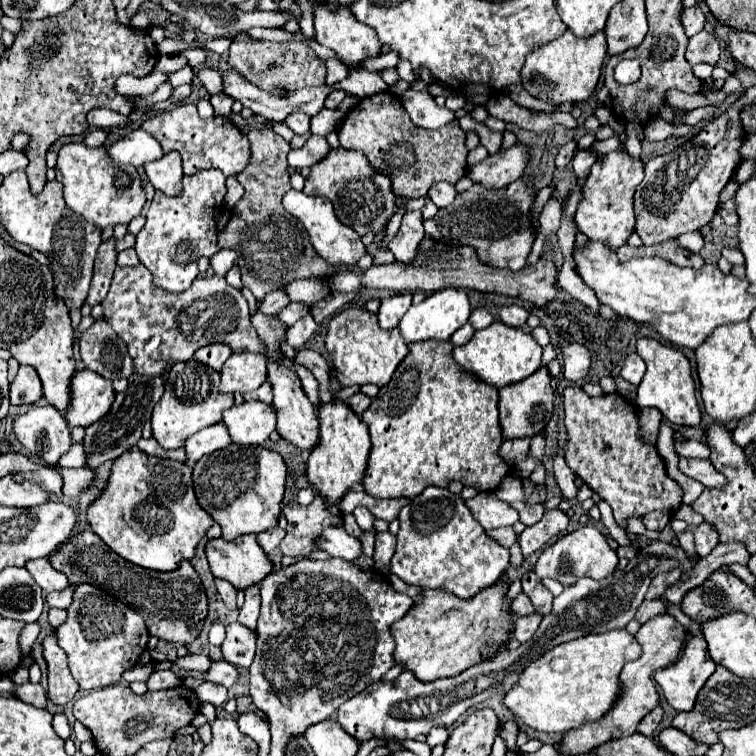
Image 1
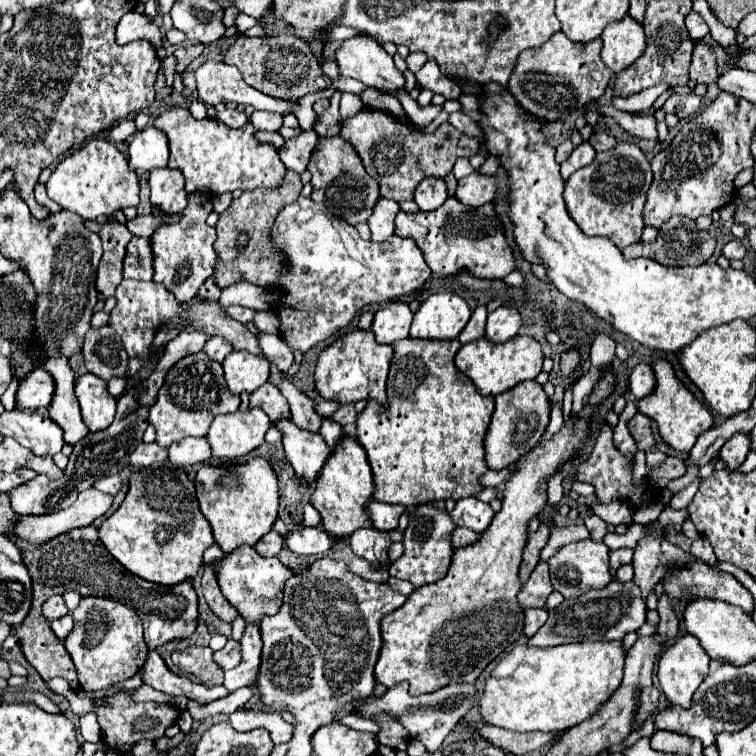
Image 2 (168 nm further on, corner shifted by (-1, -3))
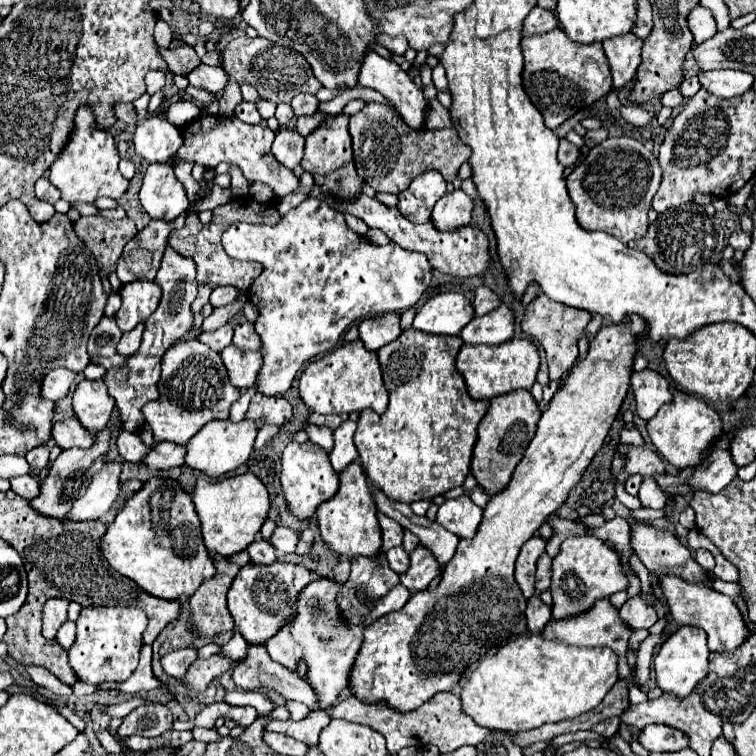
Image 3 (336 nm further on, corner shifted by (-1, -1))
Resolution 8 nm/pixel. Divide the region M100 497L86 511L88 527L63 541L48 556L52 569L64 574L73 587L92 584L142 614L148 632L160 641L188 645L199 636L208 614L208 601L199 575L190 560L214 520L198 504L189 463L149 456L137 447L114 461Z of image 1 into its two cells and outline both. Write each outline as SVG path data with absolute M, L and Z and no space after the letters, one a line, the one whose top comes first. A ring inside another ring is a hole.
M134 447L114 461L110 473L104 491L86 511L88 527L92 528L107 547L124 560L157 572L172 572L179 568L181 561L193 559L199 542L213 526L214 520L198 504L191 464L149 456Z
M86 527L73 538L63 541L48 556L52 569L64 574L73 587L92 584L116 600L142 614L148 632L160 641L175 645L188 645L199 636L208 614L208 601L199 575L188 560L172 572L143 569L118 556L105 542Z

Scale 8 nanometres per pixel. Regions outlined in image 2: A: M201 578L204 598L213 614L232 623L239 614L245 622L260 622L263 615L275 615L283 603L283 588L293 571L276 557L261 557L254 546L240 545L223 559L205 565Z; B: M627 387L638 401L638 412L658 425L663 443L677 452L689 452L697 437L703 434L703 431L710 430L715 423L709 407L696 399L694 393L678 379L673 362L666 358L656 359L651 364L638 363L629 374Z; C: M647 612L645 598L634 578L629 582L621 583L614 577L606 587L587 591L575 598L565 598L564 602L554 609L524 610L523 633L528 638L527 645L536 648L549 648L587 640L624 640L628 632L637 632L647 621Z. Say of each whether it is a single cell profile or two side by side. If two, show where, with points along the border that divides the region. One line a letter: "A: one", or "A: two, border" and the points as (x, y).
A: two, border (211, 565), (217, 585), (238, 613)
B: two, border (651, 364), (650, 368), (653, 372), (655, 384), (648, 394), (637, 399)
C: two, border (548, 610), (547, 619), (528, 639)

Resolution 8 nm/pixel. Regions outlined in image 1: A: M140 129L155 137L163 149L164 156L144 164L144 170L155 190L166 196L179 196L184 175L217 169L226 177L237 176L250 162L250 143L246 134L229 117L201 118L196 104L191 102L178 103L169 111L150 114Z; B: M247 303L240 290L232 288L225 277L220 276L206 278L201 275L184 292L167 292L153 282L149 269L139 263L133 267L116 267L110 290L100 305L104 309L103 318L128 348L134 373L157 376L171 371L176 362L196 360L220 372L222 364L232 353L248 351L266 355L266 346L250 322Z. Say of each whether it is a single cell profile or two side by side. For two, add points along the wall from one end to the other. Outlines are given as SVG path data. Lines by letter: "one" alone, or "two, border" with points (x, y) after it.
A: two, border (164, 154), (169, 151), (175, 151), (181, 158), (181, 169), (184, 174)
B: two, border (232, 352), (222, 342), (208, 343), (199, 347), (194, 352), (194, 359)

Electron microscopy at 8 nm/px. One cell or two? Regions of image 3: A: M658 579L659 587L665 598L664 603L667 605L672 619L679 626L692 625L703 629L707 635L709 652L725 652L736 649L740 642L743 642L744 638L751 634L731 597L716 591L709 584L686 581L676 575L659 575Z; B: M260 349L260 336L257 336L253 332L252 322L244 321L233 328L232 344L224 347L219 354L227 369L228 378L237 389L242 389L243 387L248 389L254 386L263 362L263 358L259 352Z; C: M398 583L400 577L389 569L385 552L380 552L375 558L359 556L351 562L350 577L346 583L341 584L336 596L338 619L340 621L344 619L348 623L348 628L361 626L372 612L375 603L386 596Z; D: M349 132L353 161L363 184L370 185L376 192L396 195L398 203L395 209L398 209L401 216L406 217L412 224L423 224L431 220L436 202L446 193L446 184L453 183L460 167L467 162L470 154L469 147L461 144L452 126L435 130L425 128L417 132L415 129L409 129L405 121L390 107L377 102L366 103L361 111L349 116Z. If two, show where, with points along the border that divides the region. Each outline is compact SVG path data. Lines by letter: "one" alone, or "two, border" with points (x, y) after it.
A: one
B: two, border (232, 344), (242, 349), (258, 351)
C: one
D: two, border (446, 183), (438, 171), (433, 169), (427, 170), (420, 173), (397, 196)

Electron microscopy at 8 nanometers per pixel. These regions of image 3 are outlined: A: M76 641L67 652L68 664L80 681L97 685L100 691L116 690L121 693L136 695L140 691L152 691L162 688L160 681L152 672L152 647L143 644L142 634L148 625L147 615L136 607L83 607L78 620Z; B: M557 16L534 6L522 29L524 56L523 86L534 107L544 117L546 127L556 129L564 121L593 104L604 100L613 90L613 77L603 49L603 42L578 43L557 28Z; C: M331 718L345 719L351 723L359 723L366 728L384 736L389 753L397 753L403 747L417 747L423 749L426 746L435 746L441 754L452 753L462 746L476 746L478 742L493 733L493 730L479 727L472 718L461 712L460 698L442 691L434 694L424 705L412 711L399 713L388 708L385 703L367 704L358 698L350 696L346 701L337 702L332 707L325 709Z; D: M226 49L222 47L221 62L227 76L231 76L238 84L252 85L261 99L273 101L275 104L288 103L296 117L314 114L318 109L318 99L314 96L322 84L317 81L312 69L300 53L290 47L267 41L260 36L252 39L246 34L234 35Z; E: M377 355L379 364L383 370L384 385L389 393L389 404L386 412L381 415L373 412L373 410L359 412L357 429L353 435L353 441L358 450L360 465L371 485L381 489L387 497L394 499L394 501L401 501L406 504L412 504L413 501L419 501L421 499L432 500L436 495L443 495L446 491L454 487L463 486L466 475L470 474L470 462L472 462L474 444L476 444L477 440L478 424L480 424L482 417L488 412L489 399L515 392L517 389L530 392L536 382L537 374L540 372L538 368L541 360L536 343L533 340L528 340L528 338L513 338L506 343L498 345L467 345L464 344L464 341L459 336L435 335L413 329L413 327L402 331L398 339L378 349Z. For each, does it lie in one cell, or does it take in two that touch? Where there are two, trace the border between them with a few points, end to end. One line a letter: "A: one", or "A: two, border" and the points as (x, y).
A: two, border (143, 644), (140, 647), (138, 662), (127, 677), (123, 680), (104, 680), (97, 685)
B: two, border (556, 28), (551, 28), (546, 32), (523, 36)
C: one
D: two, border (313, 95), (311, 93), (299, 92), (288, 103)
E: two, border (463, 343), (455, 356), (455, 367), (464, 381), (467, 393), (473, 398), (488, 400)

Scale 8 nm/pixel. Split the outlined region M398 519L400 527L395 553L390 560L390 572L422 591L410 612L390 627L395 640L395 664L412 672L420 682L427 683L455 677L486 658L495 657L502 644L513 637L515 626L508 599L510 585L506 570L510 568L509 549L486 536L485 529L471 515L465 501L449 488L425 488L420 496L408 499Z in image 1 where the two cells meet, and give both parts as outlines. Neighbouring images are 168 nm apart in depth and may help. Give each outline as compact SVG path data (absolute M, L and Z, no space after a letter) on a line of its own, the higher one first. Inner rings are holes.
M429 486L420 496L408 499L399 514L396 549L390 572L419 588L443 588L462 600L489 588L510 568L509 549L486 536L461 496L449 488Z
M504 573L498 583L467 600L443 588L423 588L410 612L390 627L395 640L395 664L412 672L420 682L427 683L455 677L486 658L495 657L502 644L513 637L515 626L507 579L507 573Z

